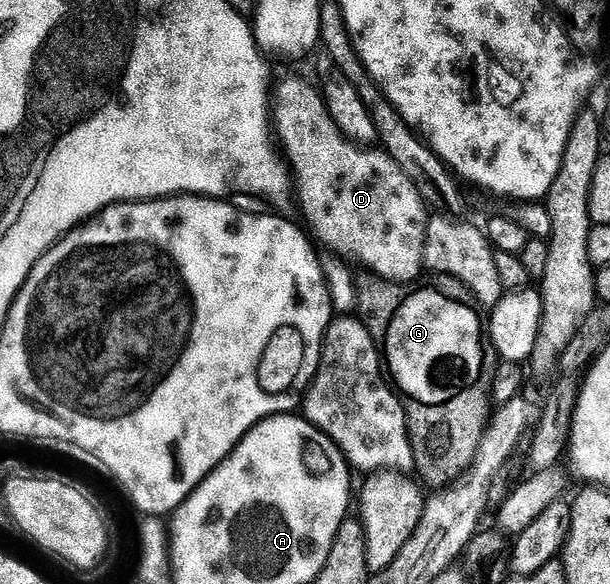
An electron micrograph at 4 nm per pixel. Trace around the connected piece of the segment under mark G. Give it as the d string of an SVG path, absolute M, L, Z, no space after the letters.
M434 288L406 293L402 306L390 322L383 345L384 365L402 395L413 394L423 402L441 402L446 398L445 392L431 383L433 363L459 354L457 342L473 342L477 338L475 329L459 328L456 306L455 300L441 296Z

